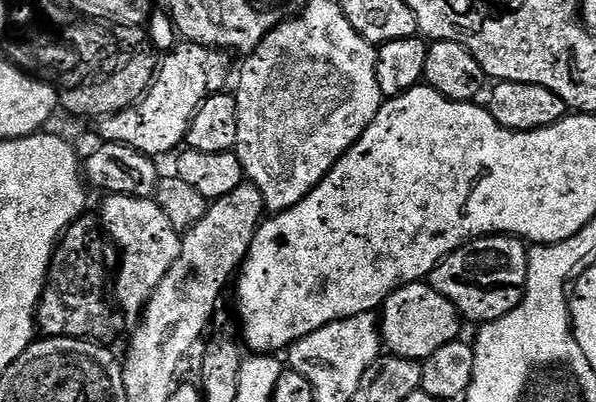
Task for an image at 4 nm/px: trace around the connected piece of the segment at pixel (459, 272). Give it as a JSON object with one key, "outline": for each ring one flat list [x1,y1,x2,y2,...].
{"outline":[[512,235,479,237,463,246,462,249,456,249,449,257,444,257,433,268,427,281,435,291,439,291,439,295,446,297,457,308,457,312,466,322,488,323,497,321,503,315,515,311,515,307,519,307,519,303,525,297,525,284,529,281,529,249,526,242]]}

